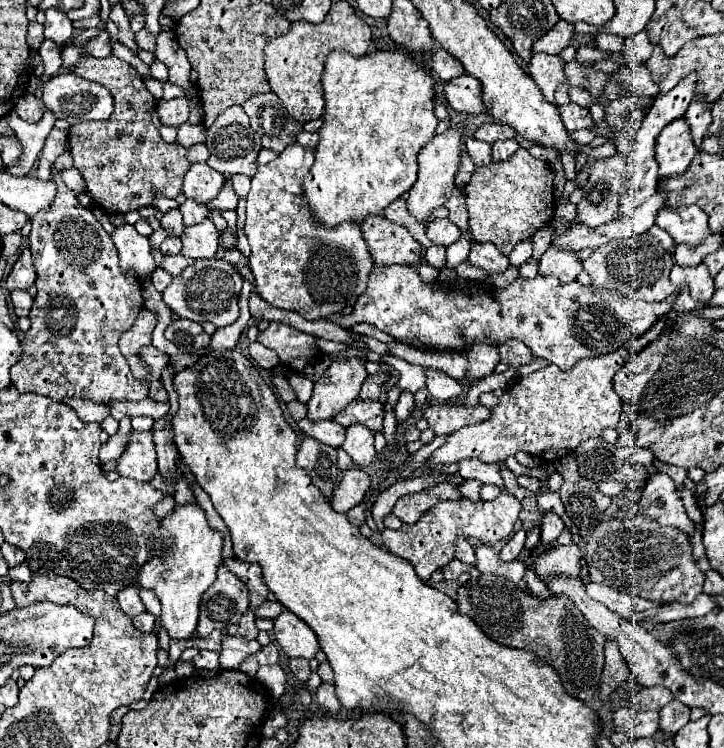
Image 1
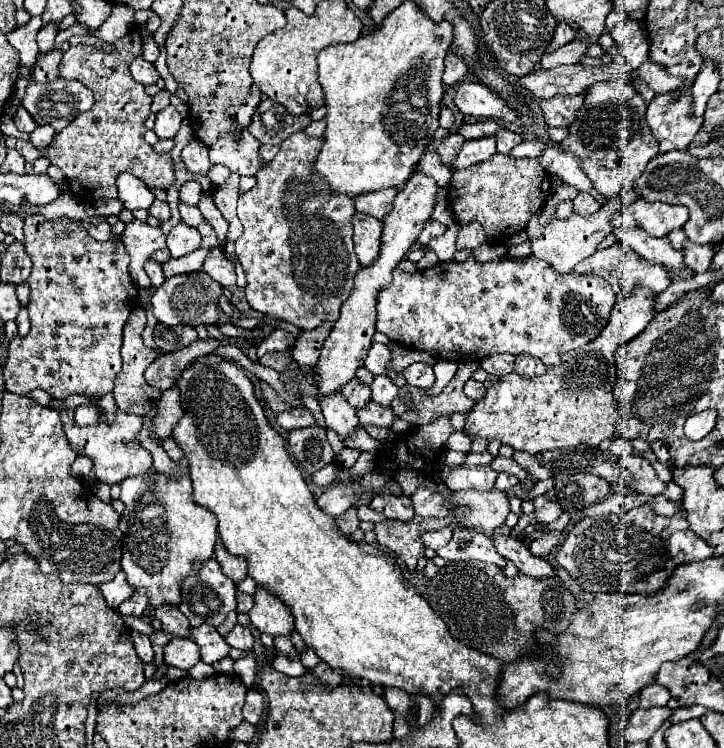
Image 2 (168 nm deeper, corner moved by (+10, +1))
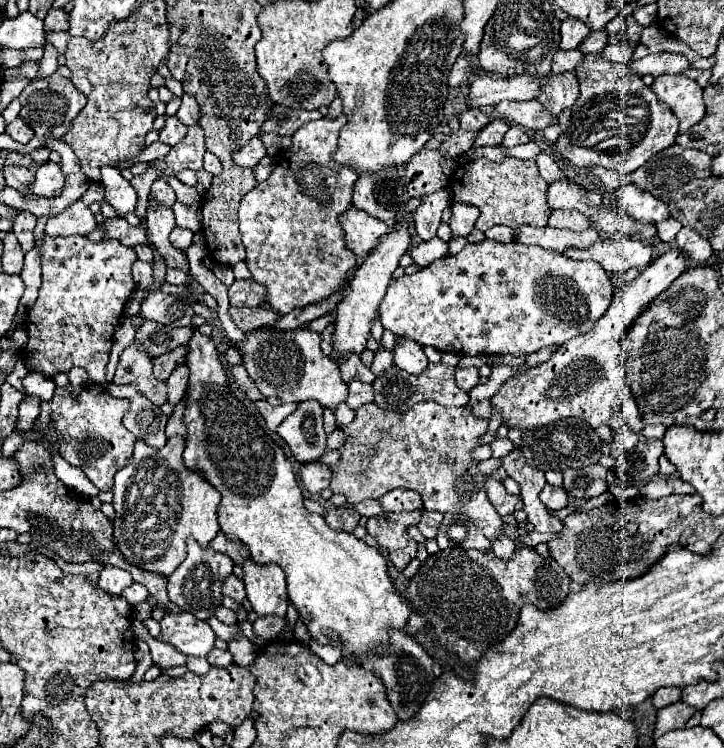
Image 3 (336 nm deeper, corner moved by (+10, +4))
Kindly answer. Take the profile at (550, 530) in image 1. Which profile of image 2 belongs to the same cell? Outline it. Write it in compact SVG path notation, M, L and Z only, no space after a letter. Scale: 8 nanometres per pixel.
M540 495L534 499L534 507L536 507L536 517L538 517L538 523L540 525L548 525L552 521L556 521L560 515L562 515L562 507L558 501L552 501L550 497L546 495Z

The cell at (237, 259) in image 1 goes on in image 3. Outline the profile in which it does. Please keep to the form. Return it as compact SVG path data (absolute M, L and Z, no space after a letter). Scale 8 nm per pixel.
M166 268L166 282L174 284L174 286L182 286L186 284L186 280L190 278L190 274L186 274L180 268Z

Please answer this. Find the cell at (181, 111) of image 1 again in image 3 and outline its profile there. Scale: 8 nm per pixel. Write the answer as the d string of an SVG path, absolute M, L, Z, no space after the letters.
M166 116L166 124L160 130L160 142L174 146L184 138L184 134L186 134L186 126L176 116Z

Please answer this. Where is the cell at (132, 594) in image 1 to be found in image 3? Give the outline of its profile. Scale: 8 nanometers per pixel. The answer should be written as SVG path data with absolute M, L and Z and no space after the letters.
M106 566L106 568L102 570L100 582L98 582L98 586L100 586L104 592L114 594L114 596L118 596L118 594L120 594L124 588L128 588L130 584L134 584L132 574L126 572L126 570L122 570L122 568L116 568L116 566Z

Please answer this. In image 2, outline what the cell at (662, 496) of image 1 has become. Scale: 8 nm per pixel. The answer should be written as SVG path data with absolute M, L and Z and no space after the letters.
M626 455L618 461L620 465L620 473L626 481L628 487L632 487L636 493L642 493L642 495L658 495L666 483L662 483L654 471L654 467L638 457L638 455Z

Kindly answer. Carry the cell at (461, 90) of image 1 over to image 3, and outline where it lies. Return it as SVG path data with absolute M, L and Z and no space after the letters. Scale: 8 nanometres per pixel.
M530 100L530 102L500 102L494 104L496 112L508 120L514 122L518 126L530 128L530 130L544 130L548 124L556 122L554 116L550 116L546 112L544 106L540 106L538 100Z

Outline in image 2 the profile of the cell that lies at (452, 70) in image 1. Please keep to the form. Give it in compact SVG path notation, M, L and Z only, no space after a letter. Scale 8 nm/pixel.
M448 53L448 59L446 59L446 71L444 71L444 83L446 85L454 85L458 83L464 75L466 75L468 67L464 65L464 61L454 55L454 53Z

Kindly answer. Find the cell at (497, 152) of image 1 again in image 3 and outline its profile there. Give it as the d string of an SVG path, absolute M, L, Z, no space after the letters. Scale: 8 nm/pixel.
M510 126L510 130L504 134L504 138L502 138L502 146L506 146L506 148L514 148L514 146L518 146L518 144L524 144L524 142L528 142L530 138L528 138L528 134L522 130L522 128L518 128L518 126Z

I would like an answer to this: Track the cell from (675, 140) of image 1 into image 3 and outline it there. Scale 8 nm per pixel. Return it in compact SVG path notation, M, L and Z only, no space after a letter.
M656 76L652 90L680 120L678 132L686 132L706 116L702 88L684 76Z

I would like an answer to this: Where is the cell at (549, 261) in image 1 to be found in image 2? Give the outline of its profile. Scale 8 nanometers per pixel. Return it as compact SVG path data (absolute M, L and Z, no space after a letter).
M610 201L606 205L606 209L600 209L598 213L594 213L590 217L582 217L578 213L572 213L570 219L566 219L566 221L552 219L544 227L542 235L530 243L532 245L532 255L536 255L538 259L544 259L552 267L556 267L556 271L560 271L560 273L572 273L574 267L580 261L584 261L586 257L590 257L596 251L598 243L612 231L612 223L608 221L608 217L610 217L612 211L620 211L620 209L622 209L620 205L614 205Z

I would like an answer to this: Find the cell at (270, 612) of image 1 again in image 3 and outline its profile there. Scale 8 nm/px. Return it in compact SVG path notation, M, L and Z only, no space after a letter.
M234 574L228 576L228 578L224 580L222 594L224 594L224 596L230 596L230 598L234 598L236 602L242 604L242 602L246 600L246 588L244 588L244 582L242 582L240 578L236 578Z

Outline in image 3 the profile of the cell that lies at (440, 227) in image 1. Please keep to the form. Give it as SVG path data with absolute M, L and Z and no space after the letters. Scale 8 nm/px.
M446 188L434 192L434 194L428 194L428 196L422 196L422 204L414 210L414 228L418 232L418 236L422 240L430 240L436 236L436 230L440 226L440 216L442 216L442 210L452 204L452 196Z

